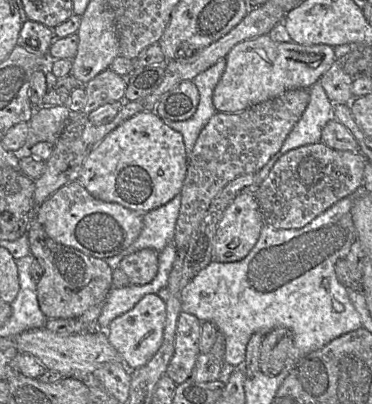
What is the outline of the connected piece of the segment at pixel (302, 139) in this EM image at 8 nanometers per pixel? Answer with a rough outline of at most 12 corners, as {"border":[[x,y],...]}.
{"border":[[321,83],[281,148],[255,175],[256,187],[291,149],[321,142],[333,104]]}

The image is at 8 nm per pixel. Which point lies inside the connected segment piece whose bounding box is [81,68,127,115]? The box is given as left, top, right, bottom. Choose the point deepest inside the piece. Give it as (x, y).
(107, 86)

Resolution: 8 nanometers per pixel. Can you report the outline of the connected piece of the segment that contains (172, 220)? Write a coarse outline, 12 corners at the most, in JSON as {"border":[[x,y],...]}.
{"border":[[179,193],[144,213],[140,234],[121,259],[144,248],[173,242]]}

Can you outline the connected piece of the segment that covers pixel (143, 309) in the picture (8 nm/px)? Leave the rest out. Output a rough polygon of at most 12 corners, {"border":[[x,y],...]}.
{"border":[[145,294],[106,329],[129,370],[162,344],[166,303]]}

